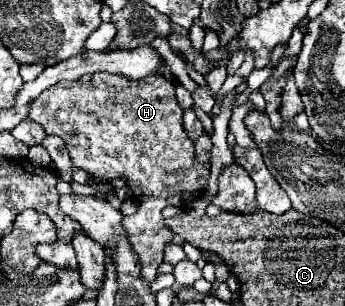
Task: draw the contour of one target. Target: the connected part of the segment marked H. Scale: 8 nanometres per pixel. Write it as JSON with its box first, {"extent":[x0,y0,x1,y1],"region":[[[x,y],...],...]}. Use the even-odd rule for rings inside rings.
{"extent":[30,72,210,282],"region":[[[98,72],[90,82],[62,81],[42,92],[42,96],[30,104],[30,118],[38,122],[46,134],[56,134],[66,142],[72,164],[96,178],[122,178],[126,180],[132,196],[138,200],[140,208],[134,216],[124,218],[124,228],[130,236],[130,244],[140,256],[142,278],[152,282],[158,276],[158,266],[162,264],[164,246],[172,240],[170,230],[164,224],[162,210],[180,200],[200,198],[208,188],[210,162],[198,162],[194,158],[194,142],[182,128],[182,110],[176,102],[174,86],[160,74],[142,78],[142,82],[130,82],[128,78],[118,78],[118,74]]]}

